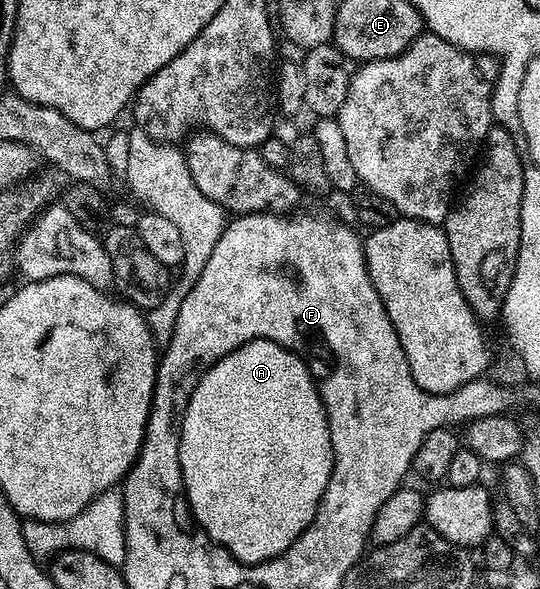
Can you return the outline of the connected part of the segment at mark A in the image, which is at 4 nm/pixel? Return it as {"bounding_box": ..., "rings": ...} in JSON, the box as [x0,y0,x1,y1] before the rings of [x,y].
{"bounding_box":[180,337,332,565],"rings":[[[259,337],[256,341],[251,341],[230,351],[230,355],[218,359],[218,363],[211,365],[202,375],[198,387],[194,387],[194,391],[190,395],[184,418],[180,420],[180,480],[196,524],[203,529],[204,534],[215,545],[221,545],[241,565],[261,565],[263,561],[269,561],[282,555],[300,538],[302,531],[306,531],[306,527],[310,527],[310,523],[318,511],[331,474],[332,444],[330,443],[328,416],[320,398],[318,382],[308,370],[308,364],[301,359],[298,353],[269,341],[267,337]]]}

